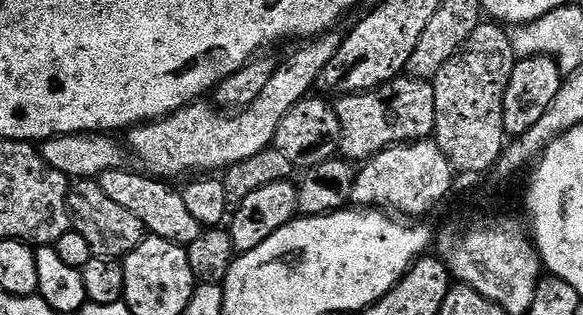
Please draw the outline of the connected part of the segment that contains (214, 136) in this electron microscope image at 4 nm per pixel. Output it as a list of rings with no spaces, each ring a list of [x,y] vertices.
[[[334,29],[324,37],[312,40],[302,46],[305,47],[302,51],[295,52],[282,67],[280,64],[274,70],[271,81],[267,81],[263,93],[259,93],[247,110],[224,115],[208,102],[190,103],[179,108],[174,115],[132,128],[128,132],[128,154],[130,151],[141,162],[140,170],[146,176],[169,181],[169,178],[177,179],[188,171],[221,173],[239,161],[247,161],[247,157],[255,157],[255,153],[270,150],[283,117],[287,117],[287,113],[291,113],[291,109],[295,109],[295,105],[299,105],[299,101],[306,99],[316,88],[323,69],[327,69],[331,57],[339,53],[343,38],[342,32],[339,32]]]

